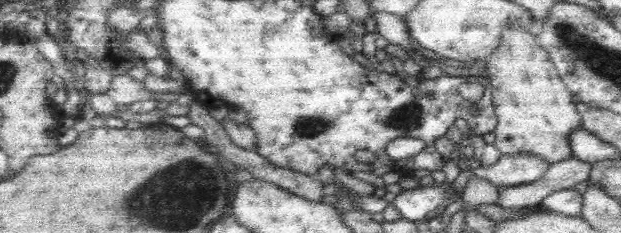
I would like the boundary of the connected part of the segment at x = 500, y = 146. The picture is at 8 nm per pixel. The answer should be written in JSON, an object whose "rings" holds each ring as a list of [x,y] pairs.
{"rings":[[[511,25],[495,52],[482,63],[491,77],[492,104],[498,118],[493,146],[503,156],[533,154],[554,165],[573,157],[571,136],[583,129],[582,115],[535,38],[533,33]]]}

